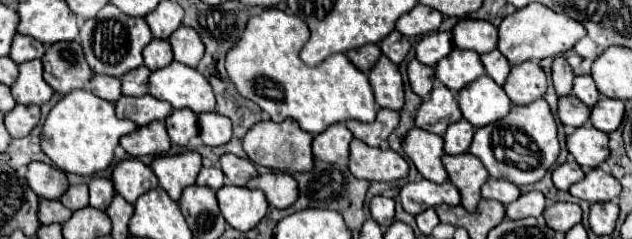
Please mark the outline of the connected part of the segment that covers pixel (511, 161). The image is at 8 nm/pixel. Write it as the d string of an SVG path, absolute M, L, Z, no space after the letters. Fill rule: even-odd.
M539 98L527 106L513 106L505 118L487 124L475 132L469 152L483 162L483 166L489 170L489 176L493 178L505 178L517 186L539 182L545 176L545 172L557 162L561 152L557 138L557 122L549 104L543 98ZM495 146L503 146L507 162L499 162L495 158Z

